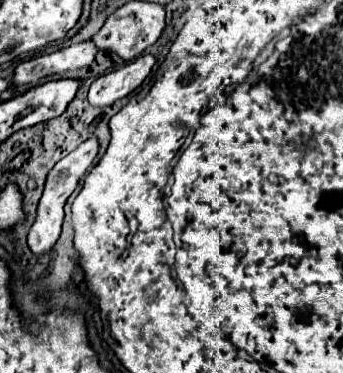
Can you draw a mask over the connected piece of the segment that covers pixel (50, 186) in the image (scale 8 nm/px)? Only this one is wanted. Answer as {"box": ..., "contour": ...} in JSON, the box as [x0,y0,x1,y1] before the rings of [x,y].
{"box":[27,137,99,255],"contour":[[[95,137],[87,139],[85,143],[81,143],[79,149],[71,151],[67,157],[63,157],[47,175],[47,181],[45,181],[45,191],[43,191],[43,197],[37,205],[37,217],[35,217],[35,223],[27,235],[27,245],[31,251],[37,251],[39,255],[41,253],[47,253],[59,239],[59,233],[61,233],[61,223],[63,223],[63,205],[67,201],[67,197],[73,193],[73,189],[77,187],[79,179],[83,177],[85,169],[93,163],[95,155],[97,155],[97,149],[99,149],[99,143]]]}

